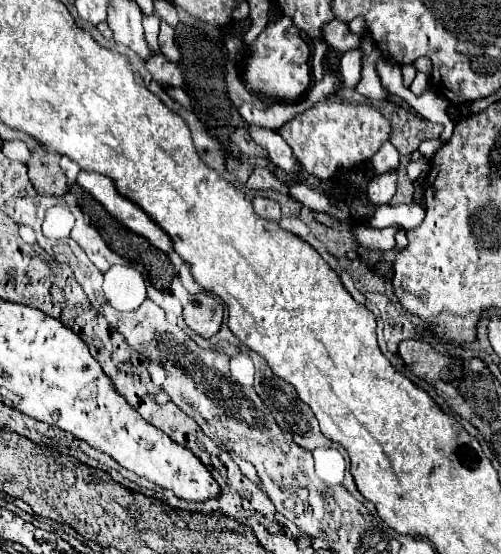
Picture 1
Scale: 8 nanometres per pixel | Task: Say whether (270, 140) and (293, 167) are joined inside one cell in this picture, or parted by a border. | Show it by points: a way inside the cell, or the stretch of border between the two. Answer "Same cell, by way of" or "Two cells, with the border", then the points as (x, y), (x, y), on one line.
Same cell, by way of (276, 157)

